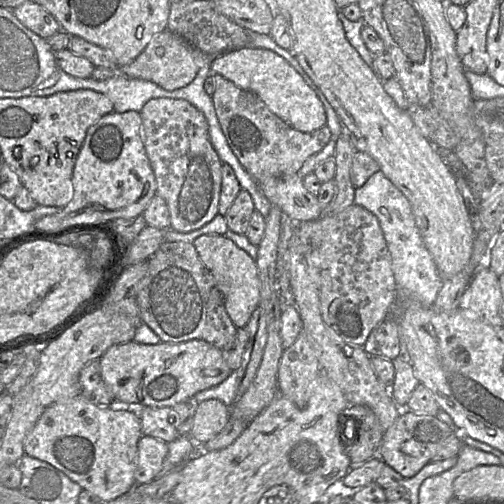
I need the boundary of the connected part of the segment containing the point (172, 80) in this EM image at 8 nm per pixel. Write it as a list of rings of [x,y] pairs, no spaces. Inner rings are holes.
[[[165,30],[155,35],[135,60],[117,71],[129,78],[153,82],[164,90],[173,91],[187,86],[195,79],[205,64],[205,57],[206,55],[182,37]]]

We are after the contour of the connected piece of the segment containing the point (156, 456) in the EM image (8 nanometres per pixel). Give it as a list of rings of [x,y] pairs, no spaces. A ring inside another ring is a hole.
[[[142,435],[138,441],[136,484],[154,480],[163,467],[168,454],[168,444],[158,438]]]

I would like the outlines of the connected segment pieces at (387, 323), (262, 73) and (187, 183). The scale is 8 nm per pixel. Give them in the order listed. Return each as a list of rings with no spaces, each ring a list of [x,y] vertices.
[[[383,320],[368,336],[363,348],[369,356],[394,360],[400,353],[398,321]]]
[[[244,47],[217,56],[210,67],[213,74],[219,74],[238,88],[256,94],[273,114],[292,128],[310,133],[326,125],[327,117],[319,97],[293,67],[275,52]]]
[[[156,98],[141,112],[144,148],[155,175],[157,190],[167,204],[170,229],[188,233],[200,229],[218,214],[222,162],[213,148],[205,116],[186,100]]]

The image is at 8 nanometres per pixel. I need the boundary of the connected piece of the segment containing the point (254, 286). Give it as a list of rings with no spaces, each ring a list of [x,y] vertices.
[[[202,235],[196,238],[192,244],[200,261],[213,276],[233,325],[237,329],[244,328],[258,308],[260,299],[255,260],[224,235]]]

